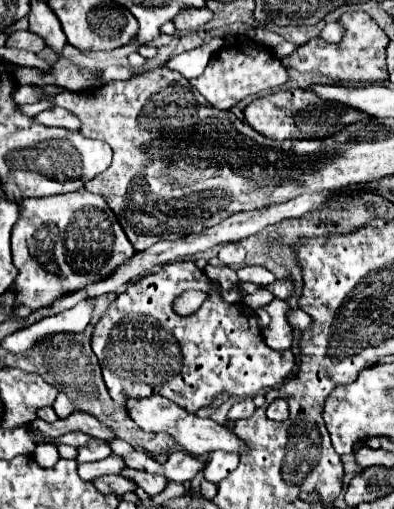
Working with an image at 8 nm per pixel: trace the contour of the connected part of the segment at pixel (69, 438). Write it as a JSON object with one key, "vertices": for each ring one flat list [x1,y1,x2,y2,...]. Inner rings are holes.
{"vertices":[[71,431,71,433,67,433,67,435,59,437,59,439,55,439,53,443,67,443,67,445,73,445,73,447,81,447,81,445,85,445,89,439,91,439,91,437,85,435,85,433,81,433,81,431]]}

